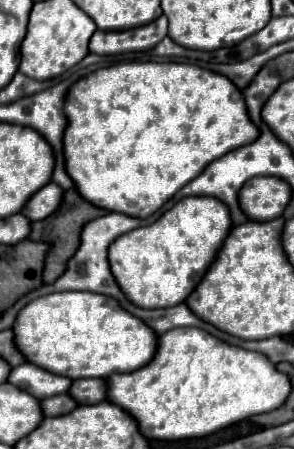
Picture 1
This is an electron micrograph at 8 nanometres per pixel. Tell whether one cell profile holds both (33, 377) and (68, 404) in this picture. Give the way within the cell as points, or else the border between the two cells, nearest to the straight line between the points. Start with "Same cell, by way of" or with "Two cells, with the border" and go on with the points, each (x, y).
Two cells, with the border (39, 402), (41, 400), (44, 400), (46, 397), (57, 396), (58, 393), (68, 393)

